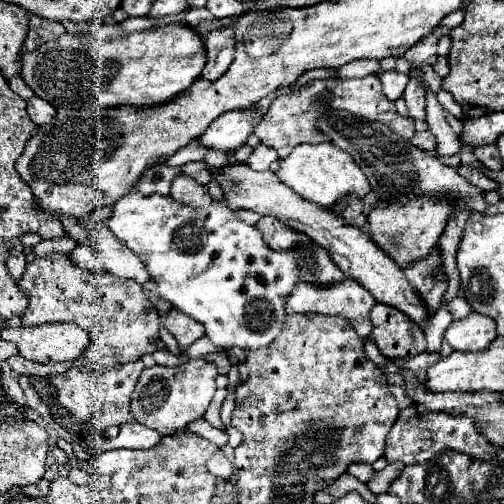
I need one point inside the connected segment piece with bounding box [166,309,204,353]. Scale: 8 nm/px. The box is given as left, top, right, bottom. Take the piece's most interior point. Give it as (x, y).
(186, 330)

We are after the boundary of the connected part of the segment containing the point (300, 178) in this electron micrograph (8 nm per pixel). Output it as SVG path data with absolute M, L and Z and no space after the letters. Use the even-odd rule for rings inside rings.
M320 143L320 145L298 145L288 157L280 159L280 169L278 169L278 179L288 185L294 193L300 197L324 205L324 207L334 207L342 197L346 195L356 195L364 199L370 193L370 183L362 169L354 163L354 159L338 149L332 143Z

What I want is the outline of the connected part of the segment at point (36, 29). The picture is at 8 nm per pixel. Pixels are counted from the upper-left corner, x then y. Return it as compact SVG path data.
M32 15L30 17L30 27L28 27L28 37L26 37L24 49L26 51L34 51L40 45L58 39L62 33L64 33L64 25L62 23L48 21L48 19L42 19L42 17Z

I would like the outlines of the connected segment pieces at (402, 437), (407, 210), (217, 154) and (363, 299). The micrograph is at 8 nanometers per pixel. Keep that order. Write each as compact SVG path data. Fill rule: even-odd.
M410 405L400 411L396 423L392 425L388 433L384 457L388 463L402 461L406 465L416 465L416 463L430 461L436 455L446 453L446 451L460 451L480 461L490 461L500 451L500 447L492 445L486 439L486 435L474 425L472 417L452 415L446 411L430 411L424 405Z
M414 197L404 207L396 207L396 205L388 205L384 209L376 207L368 215L366 233L388 257L392 257L398 263L398 267L406 269L416 261L428 257L428 253L438 245L438 237L446 227L448 215L450 215L450 205L444 199L428 201L426 197Z
M209 150L204 161L213 169L219 170L226 165L229 160L226 153L221 151Z
M344 279L340 283L328 285L328 287L316 287L310 283L298 283L294 287L294 293L290 293L290 297L286 299L286 313L294 315L294 313L318 313L318 315L340 315L344 319L348 319L356 333L364 339L368 337L368 331L372 329L370 323L370 309L374 305L374 297L362 289L362 285L354 283L352 279Z

